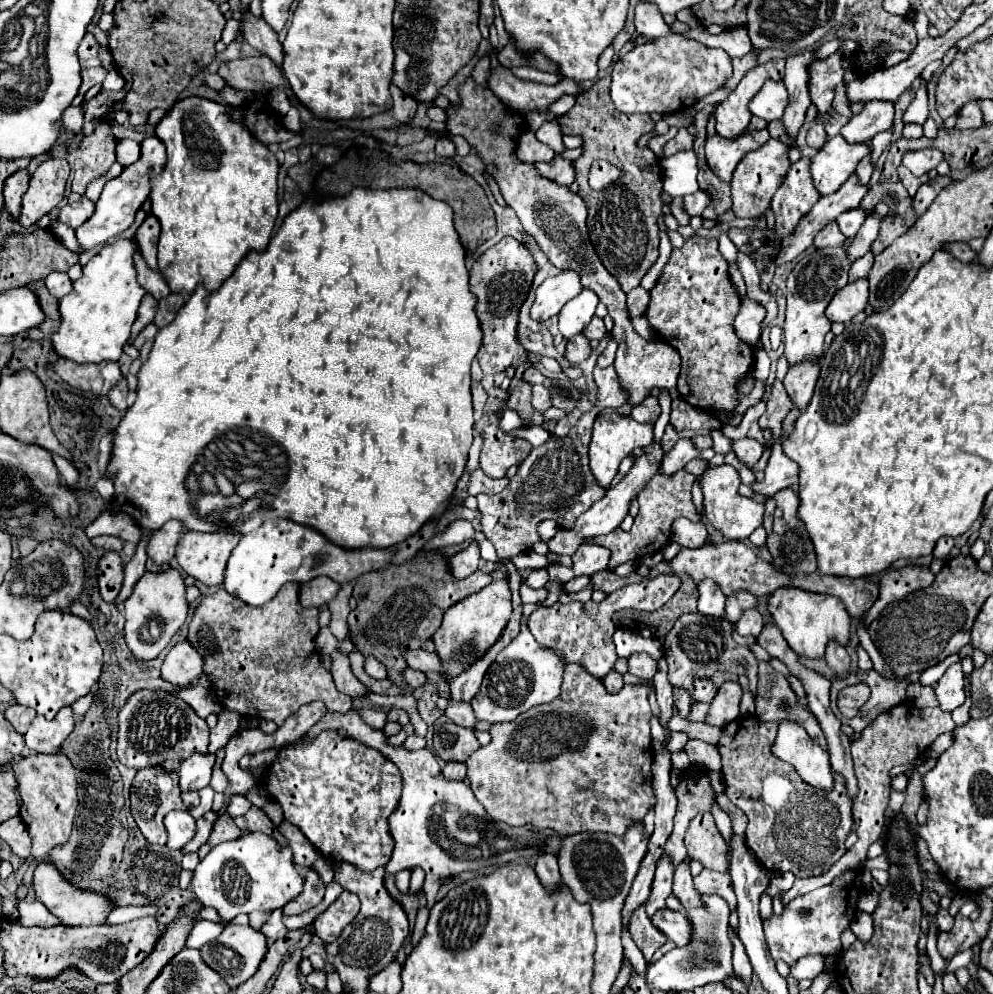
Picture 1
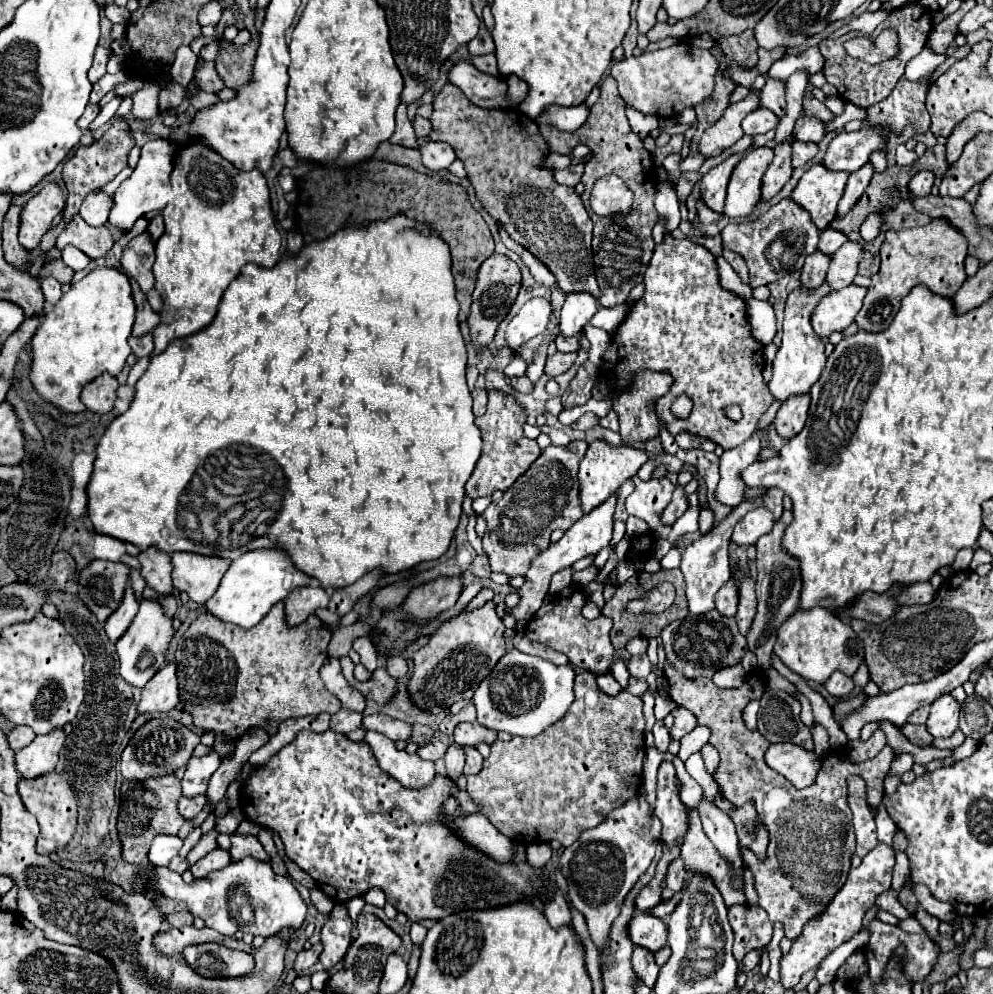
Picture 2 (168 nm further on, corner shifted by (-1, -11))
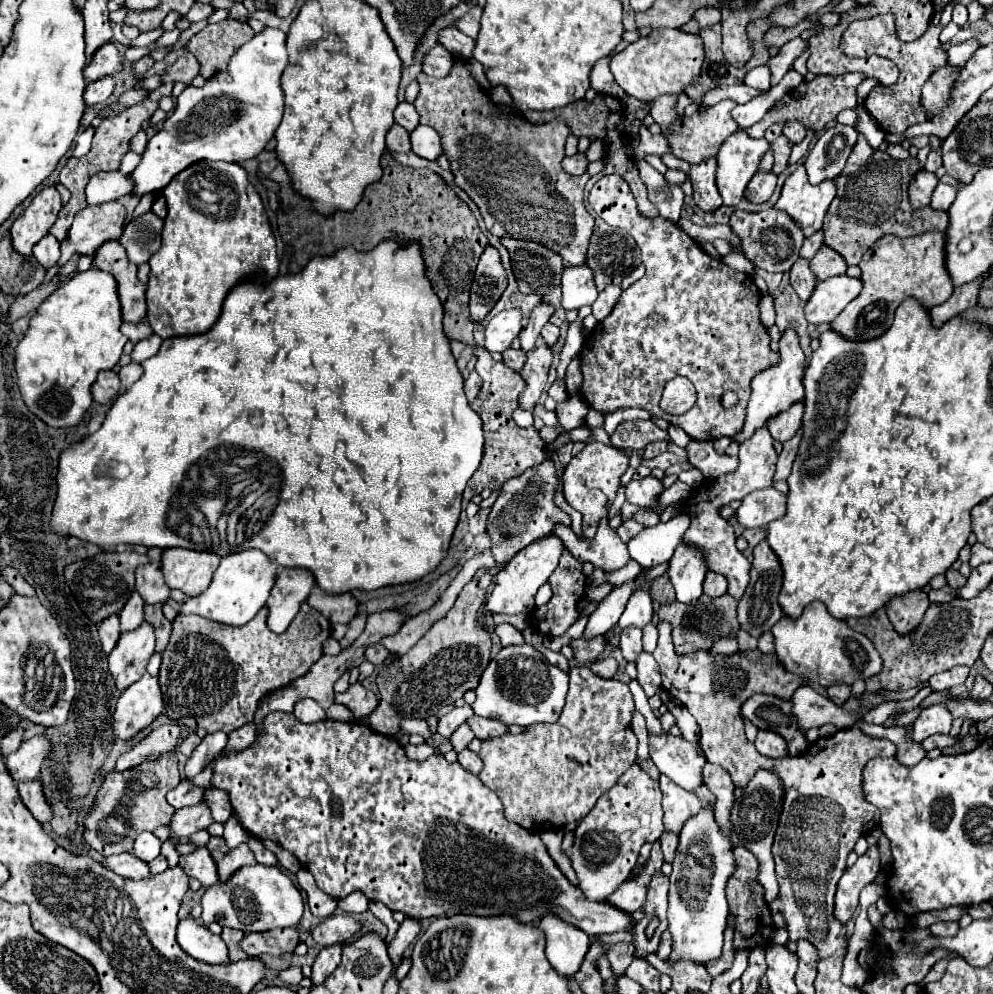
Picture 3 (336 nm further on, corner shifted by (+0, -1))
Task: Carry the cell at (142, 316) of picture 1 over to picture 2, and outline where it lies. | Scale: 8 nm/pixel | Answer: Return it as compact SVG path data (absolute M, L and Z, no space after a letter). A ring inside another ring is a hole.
M130 278L130 284L132 284L134 302L136 302L136 320L134 320L132 336L142 336L142 334L152 332L152 330L160 324L160 318L158 318L158 314L150 308L150 304L148 304L144 292L138 288L138 284L136 284L134 278Z

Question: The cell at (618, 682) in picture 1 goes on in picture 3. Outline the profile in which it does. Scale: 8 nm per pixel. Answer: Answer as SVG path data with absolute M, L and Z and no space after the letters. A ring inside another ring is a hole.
M599 658L591 664L593 674L601 676L601 678L613 678L617 672L617 660L615 658Z

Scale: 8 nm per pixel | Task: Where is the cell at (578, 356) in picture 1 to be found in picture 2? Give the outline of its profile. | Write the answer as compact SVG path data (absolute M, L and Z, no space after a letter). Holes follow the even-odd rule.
M556 352L556 354L552 354L552 356L546 358L546 370L544 370L544 374L548 374L548 376L558 376L558 374L566 372L566 370L574 364L574 360L576 360L576 354L574 354L574 352L572 352L572 354Z

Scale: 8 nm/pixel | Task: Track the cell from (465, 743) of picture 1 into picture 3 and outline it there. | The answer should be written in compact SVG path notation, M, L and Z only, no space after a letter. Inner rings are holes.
M469 748L459 754L459 764L461 764L465 770L473 772L473 774L479 774L479 770L481 770L481 766L483 766L481 758L479 758L475 752L471 752Z

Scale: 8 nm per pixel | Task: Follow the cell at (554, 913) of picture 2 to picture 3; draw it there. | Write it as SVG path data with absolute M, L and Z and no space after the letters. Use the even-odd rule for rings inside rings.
M545 914L539 926L547 934L545 952L551 966L555 966L557 972L561 974L573 976L579 970L589 950L589 944L591 944L589 936L577 930L575 926L571 926L569 922L563 922L563 918L559 918L557 914Z

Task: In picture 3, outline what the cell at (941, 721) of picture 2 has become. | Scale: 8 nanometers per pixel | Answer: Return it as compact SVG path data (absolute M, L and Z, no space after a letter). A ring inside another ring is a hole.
M935 704L925 708L913 724L913 740L921 742L933 734L949 734L953 716L945 704Z

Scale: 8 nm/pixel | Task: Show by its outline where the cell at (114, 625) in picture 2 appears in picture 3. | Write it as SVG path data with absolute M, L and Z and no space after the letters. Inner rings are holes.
M111 614L107 616L101 626L99 626L99 638L101 638L101 644L103 644L103 650L109 654L113 650L113 646L117 644L119 640L119 614Z

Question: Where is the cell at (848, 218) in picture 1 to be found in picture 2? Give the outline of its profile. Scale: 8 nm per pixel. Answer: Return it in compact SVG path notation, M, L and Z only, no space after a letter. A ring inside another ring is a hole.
M826 228L824 232L820 232L820 242L818 242L818 252L822 254L832 254L836 252L844 242L848 242L848 238L832 228Z

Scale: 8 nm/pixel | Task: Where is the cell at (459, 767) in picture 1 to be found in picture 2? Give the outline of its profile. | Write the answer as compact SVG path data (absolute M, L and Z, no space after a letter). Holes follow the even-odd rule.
M450 744L444 760L446 760L446 770L448 770L448 776L452 780L456 780L460 774L462 774L462 768L464 768L464 746L460 744Z

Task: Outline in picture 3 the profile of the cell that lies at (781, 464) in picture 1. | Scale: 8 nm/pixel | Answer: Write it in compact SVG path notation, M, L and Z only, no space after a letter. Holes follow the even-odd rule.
M679 544L669 560L669 578L673 582L679 602L697 600L703 594L705 574L709 572L705 552L691 544Z

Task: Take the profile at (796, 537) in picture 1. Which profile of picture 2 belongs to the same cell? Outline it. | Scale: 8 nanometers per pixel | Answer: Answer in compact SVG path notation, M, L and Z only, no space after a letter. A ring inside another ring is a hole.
M784 510L780 520L774 524L772 532L762 536L756 542L756 550L758 550L758 556L756 556L758 608L756 608L756 616L752 620L750 632L746 634L746 640L748 640L748 650L758 656L758 668L760 670L768 670L770 668L770 656L772 656L772 648L776 644L776 630L784 624L786 618L790 618L798 610L798 604L800 604L798 600L800 600L802 580L800 580L798 562L794 558L790 558L780 546L784 530L790 524L790 520L792 520L792 514L788 510Z

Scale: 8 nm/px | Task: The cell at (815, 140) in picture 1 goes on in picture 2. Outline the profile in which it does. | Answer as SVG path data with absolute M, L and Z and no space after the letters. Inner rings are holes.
M794 142L792 144L792 166L800 168L804 164L808 164L818 152L816 144L804 144L804 142Z

